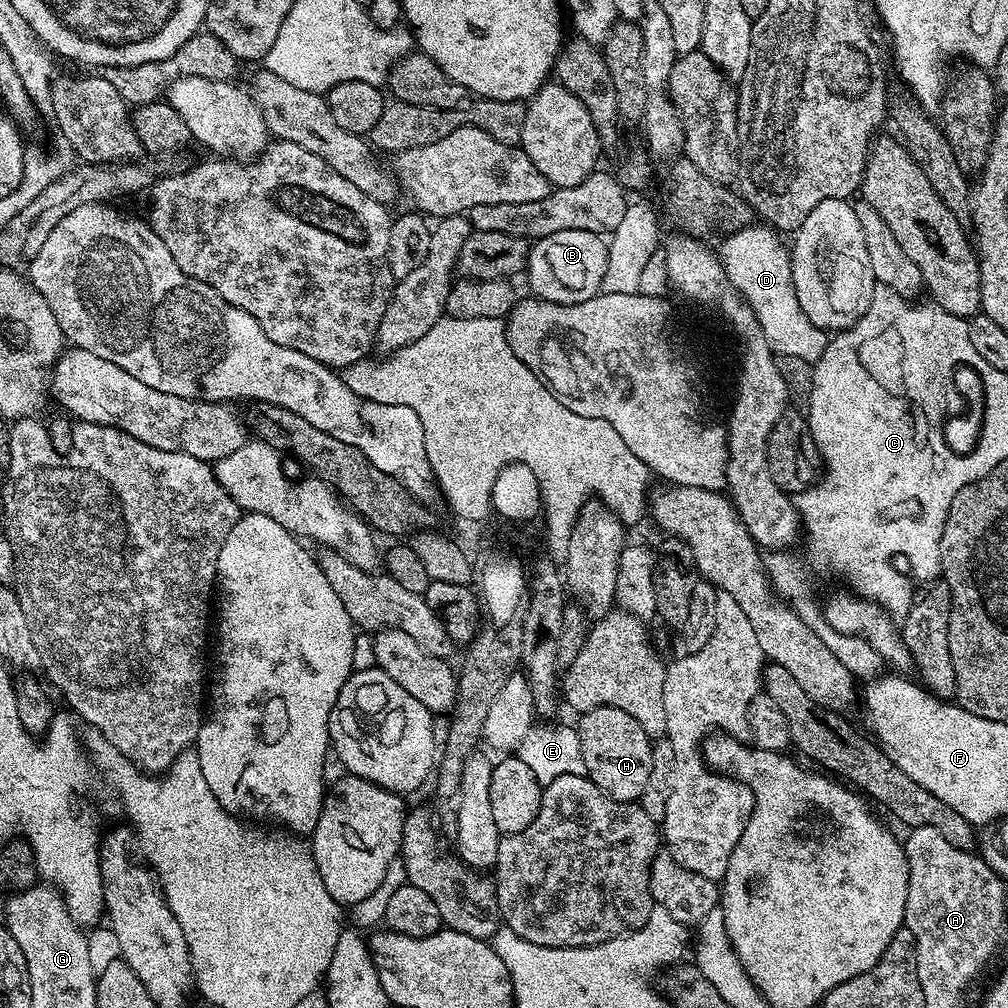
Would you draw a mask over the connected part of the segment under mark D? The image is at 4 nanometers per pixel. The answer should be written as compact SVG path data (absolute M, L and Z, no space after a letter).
M749 226L723 237L724 245L718 248L718 255L728 283L740 293L741 298L750 306L750 310L754 310L762 326L762 334L766 334L766 342L776 356L802 358L802 362L815 366L826 350L830 339L829 333L814 326L814 322L806 318L802 306L798 306L798 298L792 285L792 257L786 244L780 241L783 239L771 227L756 227Z

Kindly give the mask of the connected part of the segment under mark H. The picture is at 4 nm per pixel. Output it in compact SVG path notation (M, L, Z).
M610 706L585 712L579 720L582 762L588 779L615 800L639 801L640 795L646 790L646 782L650 782L653 737L648 736L646 730L642 730L642 726L638 726L638 722L626 714L626 710Z

